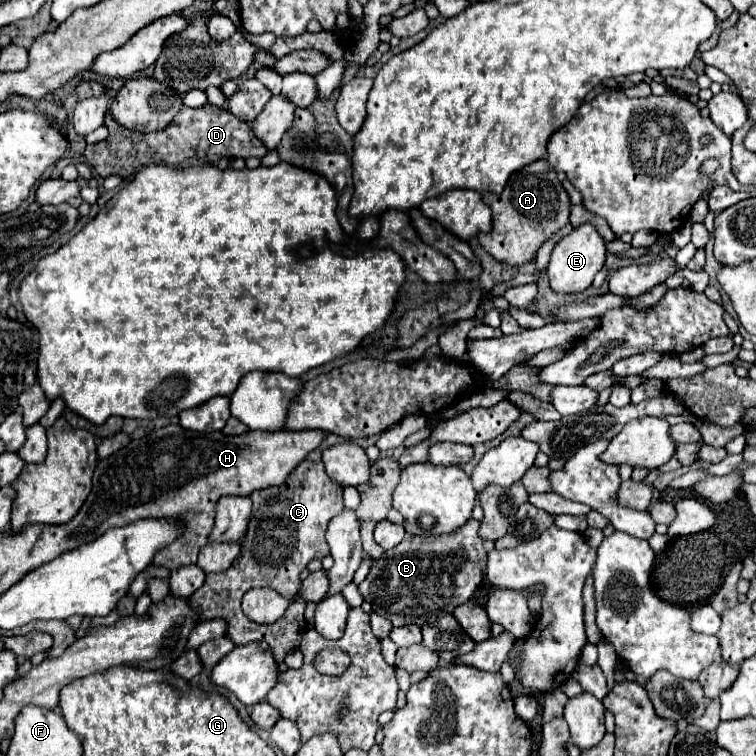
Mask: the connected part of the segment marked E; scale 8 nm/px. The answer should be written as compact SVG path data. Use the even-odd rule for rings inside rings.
M592 225L574 227L572 233L562 237L552 249L548 263L548 279L552 289L558 293L578 293L588 289L594 281L594 275L604 267L604 259L606 259L606 241L600 237L600 233L596 233Z

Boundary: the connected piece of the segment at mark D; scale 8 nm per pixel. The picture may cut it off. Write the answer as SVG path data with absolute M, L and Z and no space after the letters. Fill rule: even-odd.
M210 103L198 109L182 107L166 129L154 133L134 133L124 129L122 125L116 125L116 121L106 121L106 127L110 129L108 139L88 145L84 151L84 157L100 177L120 175L124 179L130 179L150 163L182 165L186 159L194 159L196 163L214 165L222 157L264 157L264 153L268 151L248 123L232 117L232 113L228 113L226 109Z

